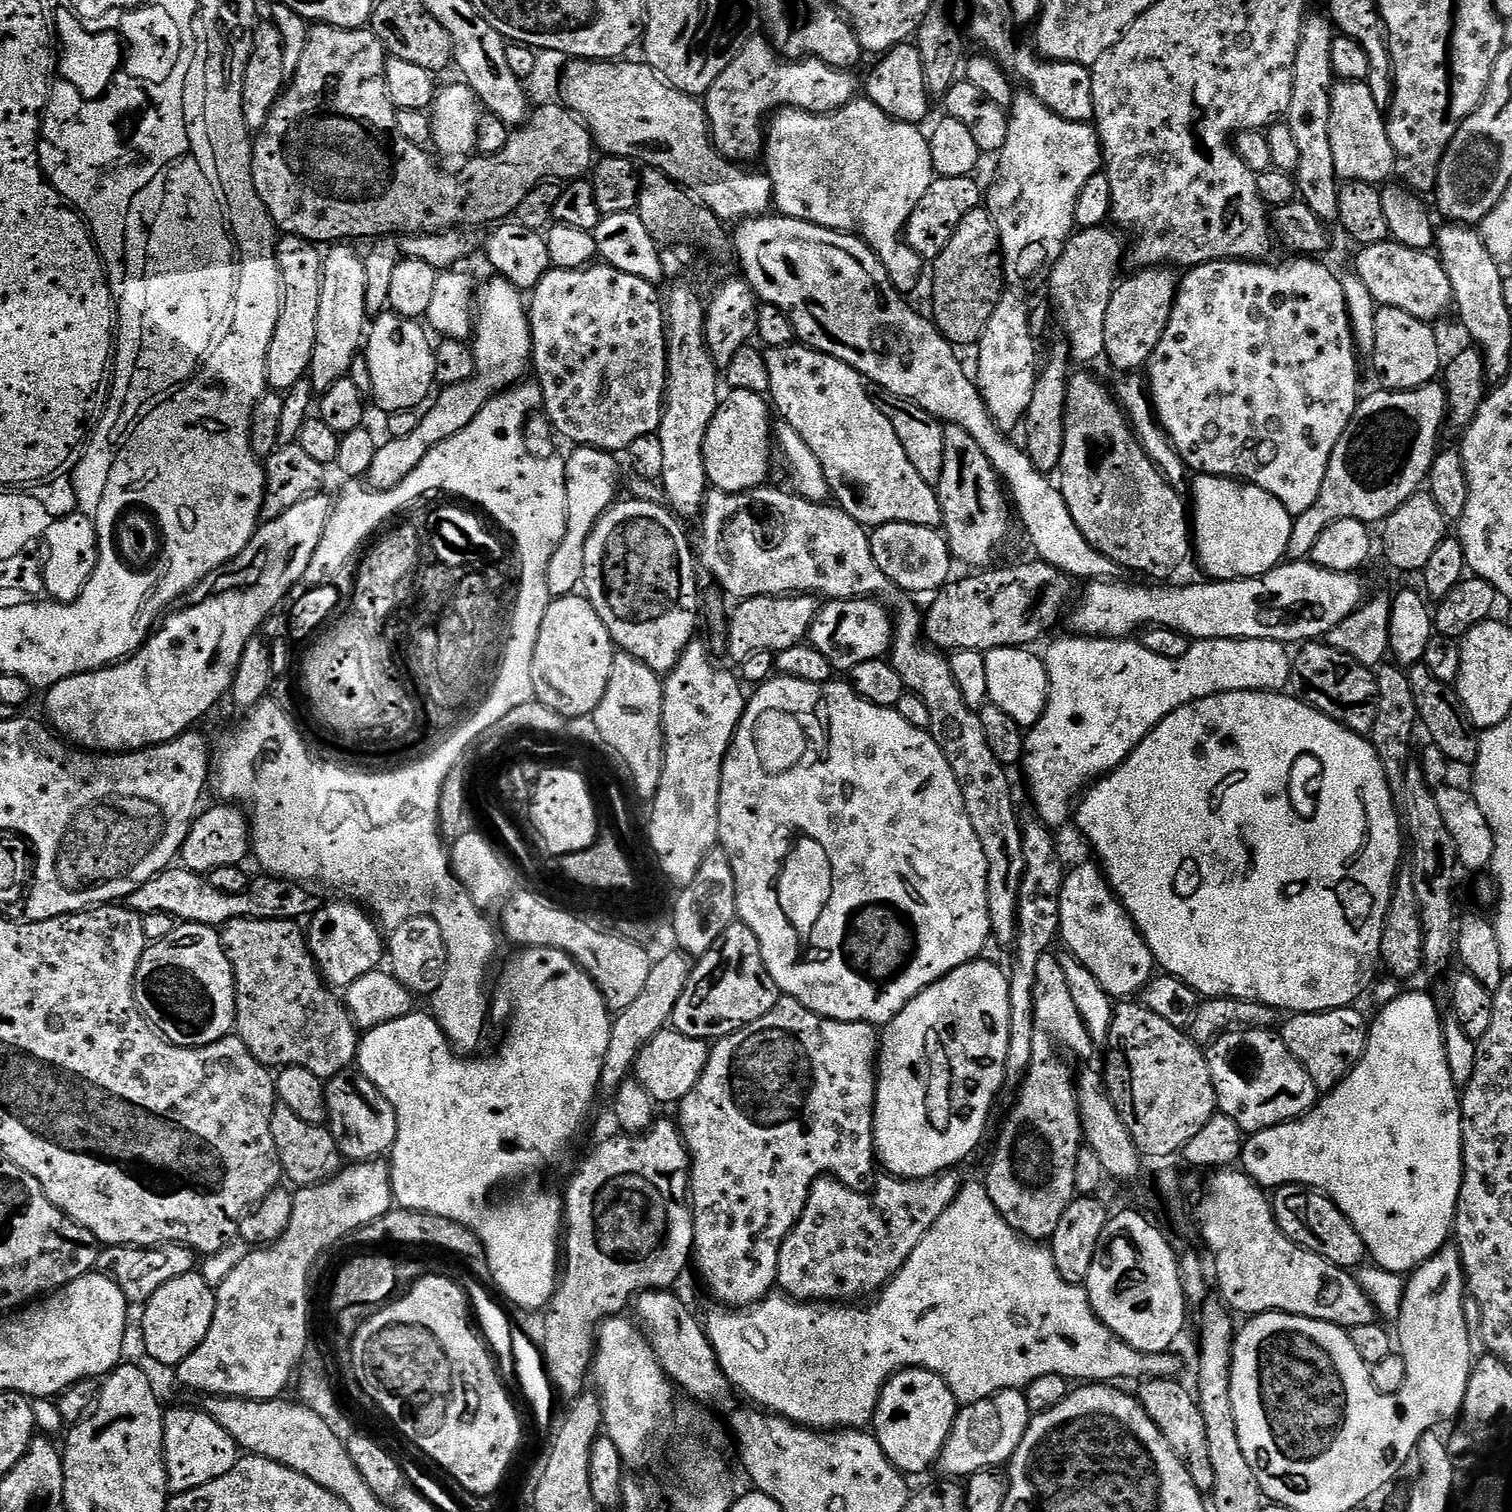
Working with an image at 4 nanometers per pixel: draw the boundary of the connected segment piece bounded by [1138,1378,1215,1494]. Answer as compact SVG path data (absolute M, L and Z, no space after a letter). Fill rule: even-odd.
M1148 1378L1139 1385L1138 1399L1148 1410L1149 1416L1159 1424L1172 1448L1184 1459L1196 1488L1202 1494L1211 1493L1215 1486L1214 1466L1210 1462L1210 1450L1206 1440L1206 1422L1200 1409L1200 1401L1191 1387L1183 1388L1176 1378Z

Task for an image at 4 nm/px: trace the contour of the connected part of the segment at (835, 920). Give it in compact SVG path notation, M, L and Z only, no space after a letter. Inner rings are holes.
M779 674L765 679L764 683L751 693L750 699L744 705L744 717L736 728L736 735L732 738L732 746L728 749L724 765L722 766L722 778L720 779L720 809L718 810L718 830L720 838L719 847L728 853L730 866L734 870L736 879L736 915L739 923L754 930L754 938L762 946L762 958L766 962L766 970L770 970L770 978L780 987L783 995L802 1002L814 1014L823 1016L826 1020L841 1020L842 1022L862 1022L863 1024L875 1024L883 1026L890 1023L916 997L922 990L926 990L934 982L938 982L946 974L950 974L958 966L969 964L977 959L980 951L989 937L993 935L994 929L988 909L988 862L986 850L982 850L982 842L978 840L978 834L970 822L970 814L966 814L966 802L962 798L962 790L958 786L958 778L954 778L954 770L950 762L946 762L946 754L934 742L931 732L910 726L906 718L897 712L895 708L883 708L874 706L869 700L864 700L853 690L851 683L836 684L815 684L814 682L802 682L798 678L790 678Z

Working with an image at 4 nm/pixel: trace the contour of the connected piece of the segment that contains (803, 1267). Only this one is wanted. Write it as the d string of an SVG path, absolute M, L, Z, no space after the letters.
M949 1170L928 1180L901 1180L899 1176L881 1175L871 1193L856 1192L835 1178L816 1180L802 1218L786 1238L780 1251L779 1287L801 1302L856 1302L859 1296L871 1297L897 1276L902 1266L914 1254L914 1246L942 1218L942 1214L960 1193L959 1171Z

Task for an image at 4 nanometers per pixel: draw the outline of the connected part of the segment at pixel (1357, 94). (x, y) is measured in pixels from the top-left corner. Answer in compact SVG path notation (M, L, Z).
M1340 82L1333 87L1330 148L1334 150L1334 168L1341 181L1380 186L1388 175L1391 177L1395 173L1396 151L1388 137L1388 120L1378 102L1374 102L1374 94L1370 94L1367 82Z

